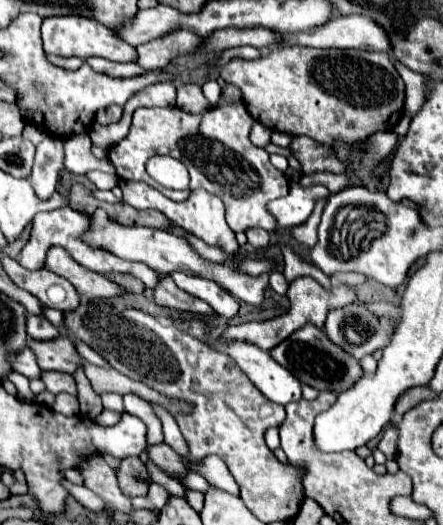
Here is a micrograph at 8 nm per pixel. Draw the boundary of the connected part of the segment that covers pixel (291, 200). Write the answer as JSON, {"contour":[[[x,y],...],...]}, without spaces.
{"contour":[[[292,183],[290,193],[286,197],[270,201],[270,205],[268,205],[270,213],[274,213],[274,219],[278,221],[278,229],[274,229],[274,231],[286,229],[290,225],[300,225],[312,213],[314,201],[320,197],[328,197],[328,195],[330,195],[330,191],[322,185],[302,189],[298,183]]]}

